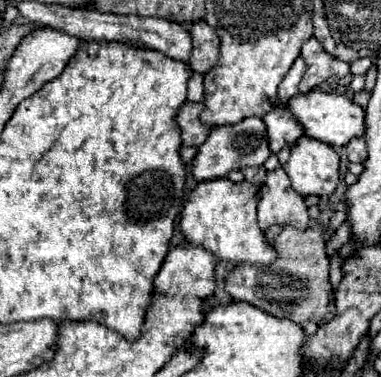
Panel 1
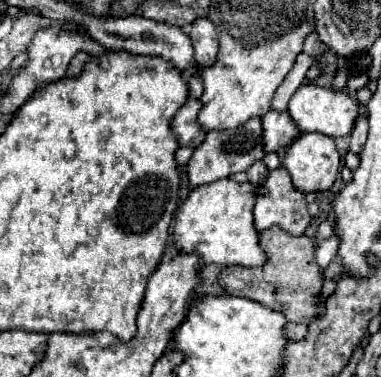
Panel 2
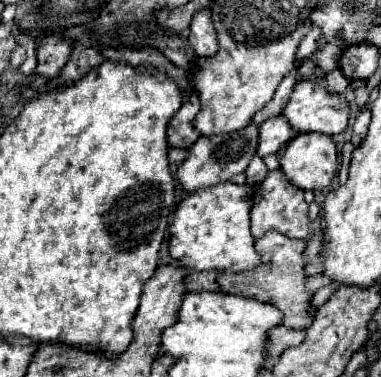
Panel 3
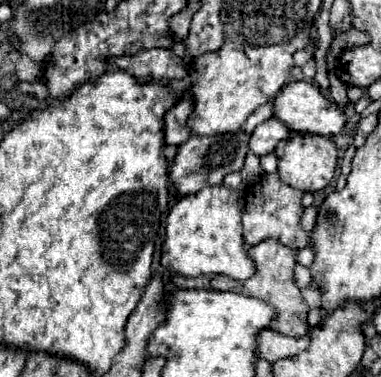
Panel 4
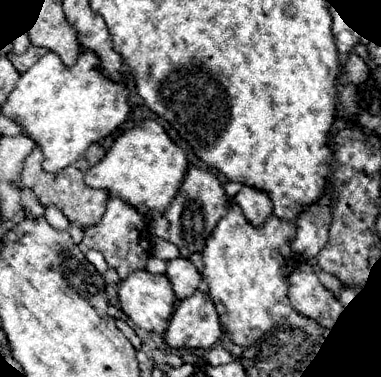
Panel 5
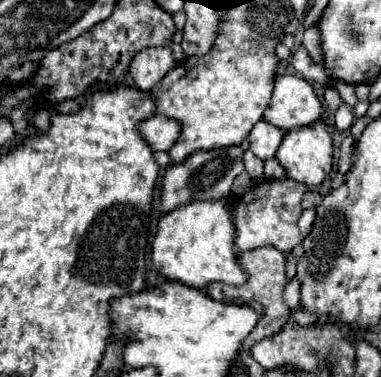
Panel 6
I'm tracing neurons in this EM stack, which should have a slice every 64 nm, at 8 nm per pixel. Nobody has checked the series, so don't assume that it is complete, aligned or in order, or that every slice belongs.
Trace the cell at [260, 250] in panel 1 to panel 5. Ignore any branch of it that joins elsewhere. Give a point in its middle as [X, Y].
[145, 168]

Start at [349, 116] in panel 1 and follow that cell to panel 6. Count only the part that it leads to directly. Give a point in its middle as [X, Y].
[294, 103]

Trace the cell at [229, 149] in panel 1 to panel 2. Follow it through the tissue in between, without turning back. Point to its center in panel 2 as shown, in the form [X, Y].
[223, 153]

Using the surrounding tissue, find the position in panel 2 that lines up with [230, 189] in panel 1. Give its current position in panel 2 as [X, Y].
[230, 188]

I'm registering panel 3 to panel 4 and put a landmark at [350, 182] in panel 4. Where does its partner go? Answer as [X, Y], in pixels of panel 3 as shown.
[348, 178]

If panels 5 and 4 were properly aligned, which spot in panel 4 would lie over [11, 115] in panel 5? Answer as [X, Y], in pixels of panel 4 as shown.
[241, 368]

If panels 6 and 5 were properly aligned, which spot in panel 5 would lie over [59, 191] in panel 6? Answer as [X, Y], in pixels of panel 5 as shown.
[272, 79]

